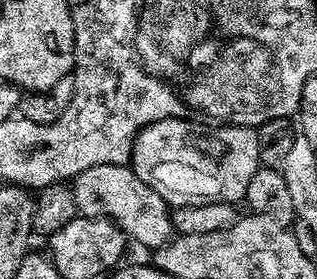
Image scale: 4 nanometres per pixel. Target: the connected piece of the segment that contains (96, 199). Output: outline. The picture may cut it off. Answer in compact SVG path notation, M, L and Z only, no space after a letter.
M106 164L89 166L81 175L74 177L69 184L79 212L84 216L106 216L114 220L128 241L144 244L148 250L160 248L173 236L171 223L172 209L127 164Z

